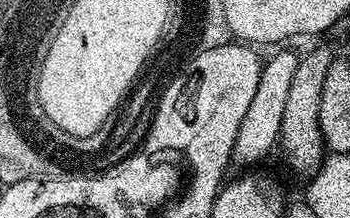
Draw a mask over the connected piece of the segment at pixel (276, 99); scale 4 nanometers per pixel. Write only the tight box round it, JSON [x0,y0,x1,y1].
[231,48,300,168]

